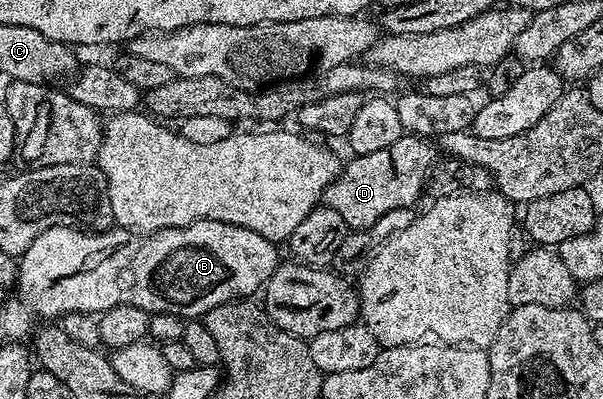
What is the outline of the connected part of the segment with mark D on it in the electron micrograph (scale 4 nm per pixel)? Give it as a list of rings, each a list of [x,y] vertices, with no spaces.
[[[405,135],[397,139],[393,147],[385,147],[385,151],[355,155],[350,159],[348,165],[346,162],[340,168],[333,183],[325,187],[322,204],[337,211],[337,215],[345,219],[348,230],[354,231],[373,227],[381,215],[397,211],[397,207],[412,208],[416,204],[414,201],[424,196],[427,176],[437,160],[437,149],[430,140]]]

